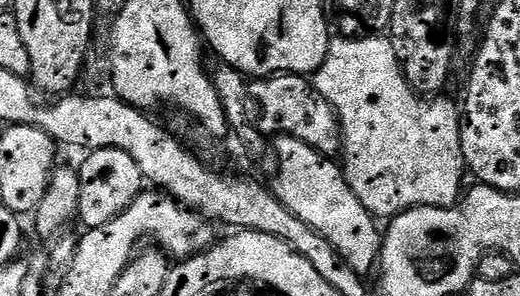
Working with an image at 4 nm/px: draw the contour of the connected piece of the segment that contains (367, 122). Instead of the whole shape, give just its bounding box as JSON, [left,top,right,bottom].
[314,33,466,219]

